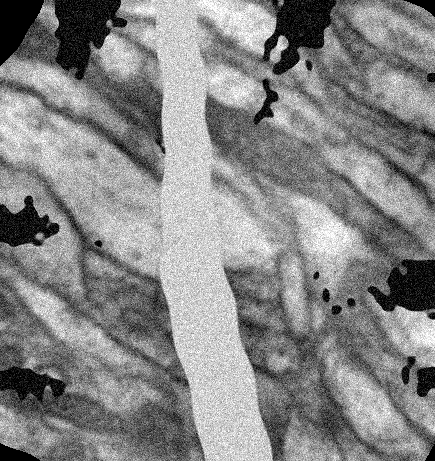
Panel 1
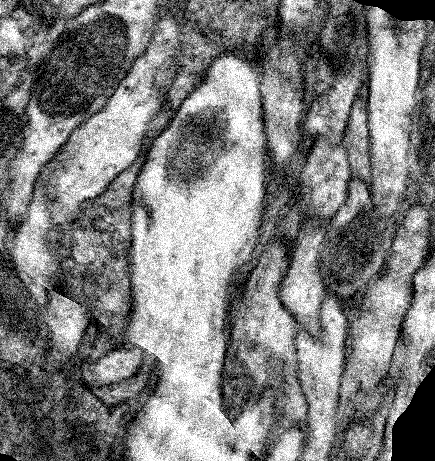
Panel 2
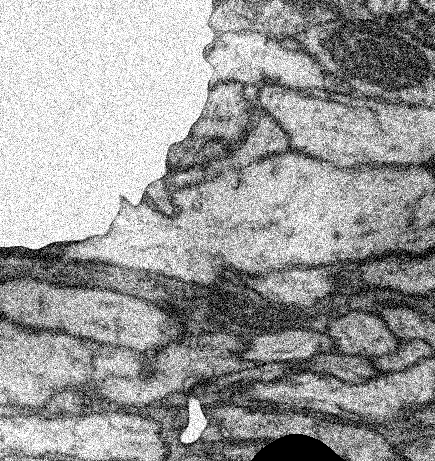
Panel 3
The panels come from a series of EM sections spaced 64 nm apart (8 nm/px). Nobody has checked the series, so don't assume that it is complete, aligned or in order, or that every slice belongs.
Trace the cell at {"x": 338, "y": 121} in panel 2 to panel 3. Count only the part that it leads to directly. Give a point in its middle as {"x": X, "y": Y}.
{"x": 403, "y": 323}

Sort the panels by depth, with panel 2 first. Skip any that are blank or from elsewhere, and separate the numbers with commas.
2, 3, 1

